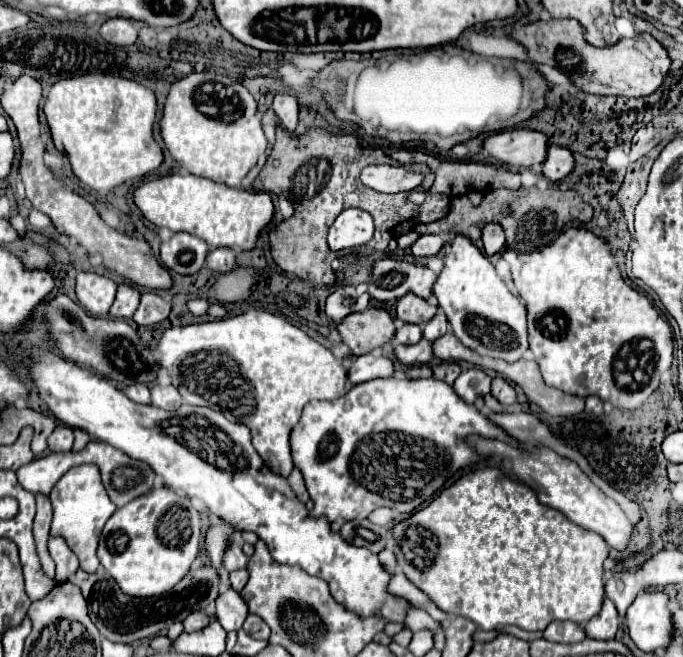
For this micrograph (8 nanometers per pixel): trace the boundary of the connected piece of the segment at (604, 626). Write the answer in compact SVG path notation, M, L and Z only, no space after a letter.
M604 600L602 610L596 618L592 618L588 622L588 626L584 626L586 636L588 638L596 638L596 640L612 640L618 632L618 612L616 606L612 604L612 600Z

